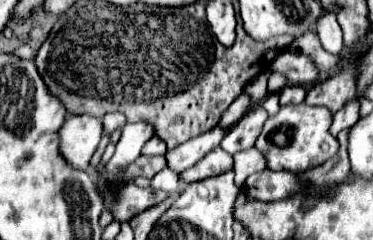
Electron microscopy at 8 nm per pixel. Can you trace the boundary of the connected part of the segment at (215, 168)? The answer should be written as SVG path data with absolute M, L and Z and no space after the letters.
M220 146L214 148L210 154L206 154L206 158L202 158L202 162L194 164L190 170L184 170L182 172L182 180L186 184L190 182L200 182L204 178L210 178L210 176L220 176L224 172L230 172L234 170L234 160L232 160L232 154L224 152Z

